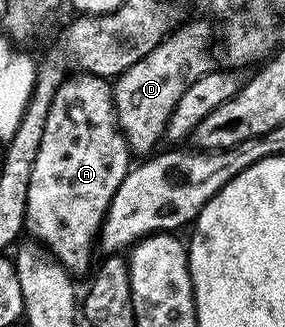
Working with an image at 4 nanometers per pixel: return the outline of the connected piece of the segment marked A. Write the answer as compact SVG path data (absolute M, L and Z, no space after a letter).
M84 73L70 75L51 101L49 126L43 129L39 157L31 169L34 185L49 183L49 224L39 236L40 242L66 271L90 270L89 258L105 211L130 166L129 143L117 125L110 80Z

